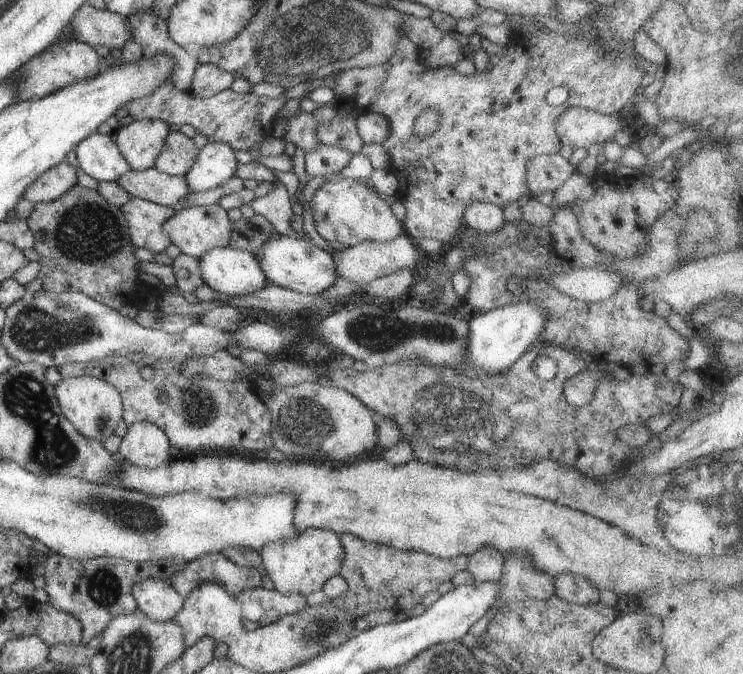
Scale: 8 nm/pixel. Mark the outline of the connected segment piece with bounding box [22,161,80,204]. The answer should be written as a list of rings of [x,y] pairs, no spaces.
[[[62,161],[31,182],[22,197],[34,204],[50,202],[64,194],[64,191],[70,189],[72,185],[76,185],[79,175],[80,170],[77,171],[70,163]]]

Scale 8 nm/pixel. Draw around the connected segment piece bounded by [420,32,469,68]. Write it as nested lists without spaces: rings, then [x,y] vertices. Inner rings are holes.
[[[445,32],[436,46],[421,50],[420,58],[425,67],[453,67],[468,52],[468,49],[462,49],[460,44],[454,40],[453,32]]]

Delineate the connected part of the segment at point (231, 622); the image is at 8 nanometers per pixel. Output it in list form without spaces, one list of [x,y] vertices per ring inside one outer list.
[[[206,581],[195,586],[184,599],[183,607],[174,620],[182,627],[185,636],[185,648],[194,646],[202,637],[210,637],[213,641],[234,642],[246,630],[243,624],[243,610],[227,588],[216,581]]]

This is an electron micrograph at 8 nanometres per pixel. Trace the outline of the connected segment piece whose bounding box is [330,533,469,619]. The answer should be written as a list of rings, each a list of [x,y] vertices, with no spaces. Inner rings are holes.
[[[353,534],[339,537],[345,552],[339,574],[348,583],[348,592],[330,602],[356,619],[375,610],[416,610],[427,592],[437,590],[442,582],[451,581],[460,571],[466,571],[469,563],[466,555],[441,559],[422,551],[401,551],[371,543]]]

